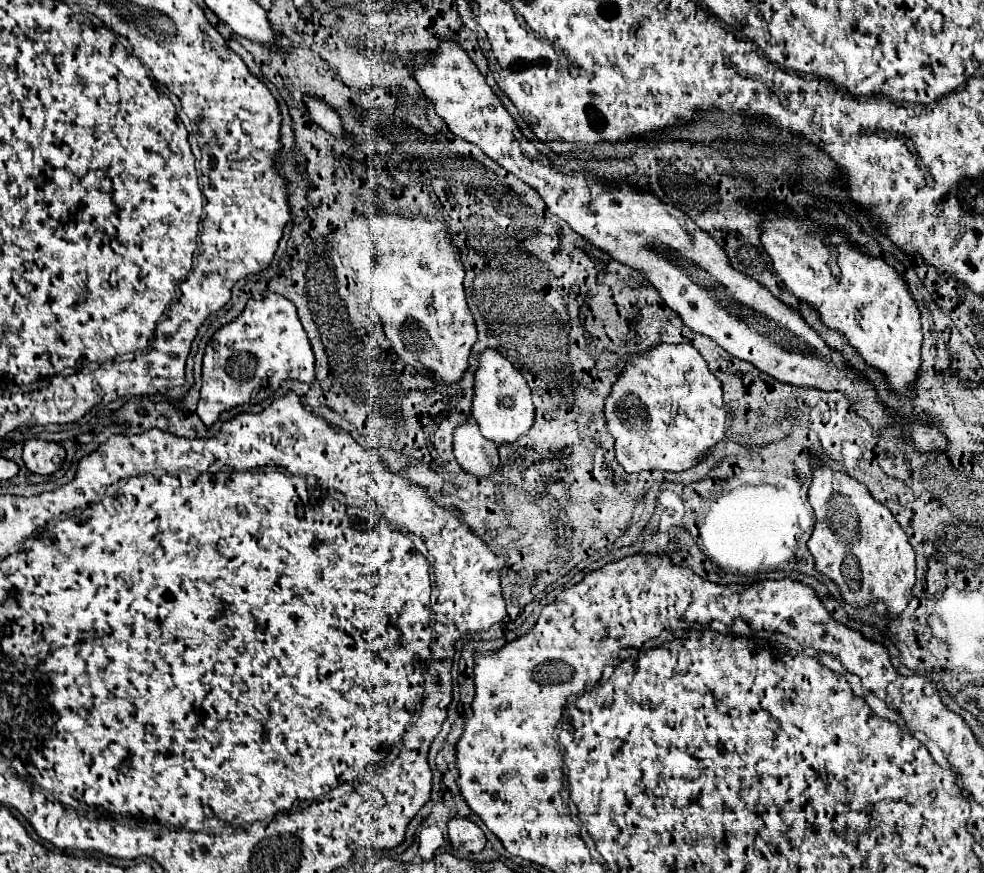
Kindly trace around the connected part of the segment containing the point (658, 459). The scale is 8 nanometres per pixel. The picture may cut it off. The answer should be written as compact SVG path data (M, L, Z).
M682 343L682 345L658 345L652 353L640 353L640 357L632 357L630 363L632 365L628 365L628 369L620 375L620 381L616 381L616 385L612 387L612 393L610 393L610 397L606 401L606 407L604 407L604 413L606 413L606 419L608 419L608 431L616 439L616 459L618 459L618 463L622 465L622 469L626 473L640 473L640 471L654 471L654 469L660 469L660 471L686 471L686 469L698 465L702 461L702 457L712 447L716 447L718 441L722 441L724 431L726 431L728 409L724 405L724 399L722 399L722 383L710 373L708 363L698 353L698 349L694 349L688 343Z

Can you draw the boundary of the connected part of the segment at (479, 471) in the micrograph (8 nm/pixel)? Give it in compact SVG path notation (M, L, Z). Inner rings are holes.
M472 419L456 427L454 455L460 467L474 477L490 477L500 465L498 449L492 447L490 441L484 441L480 429L476 429L476 423Z

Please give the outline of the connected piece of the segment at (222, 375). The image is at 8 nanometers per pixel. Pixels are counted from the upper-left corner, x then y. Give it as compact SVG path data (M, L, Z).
M268 293L264 299L250 299L240 317L214 333L202 365L202 391L198 417L212 427L222 411L246 403L262 403L274 395L286 379L314 381L314 353L308 335L296 315L296 307L282 295Z

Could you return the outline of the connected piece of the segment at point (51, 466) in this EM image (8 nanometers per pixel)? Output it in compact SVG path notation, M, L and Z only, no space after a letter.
M28 439L24 443L22 459L26 467L32 473L38 475L52 475L58 471L66 459L66 451L60 443L54 441L40 441L40 439Z

